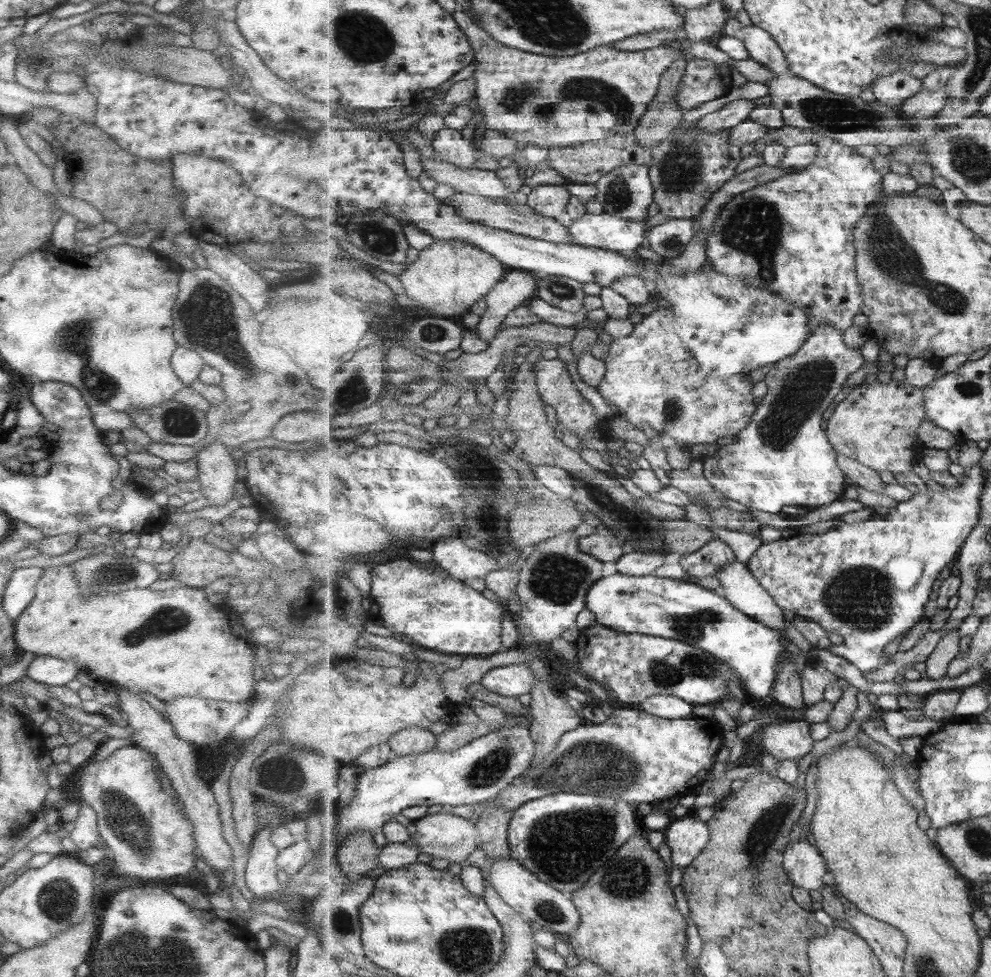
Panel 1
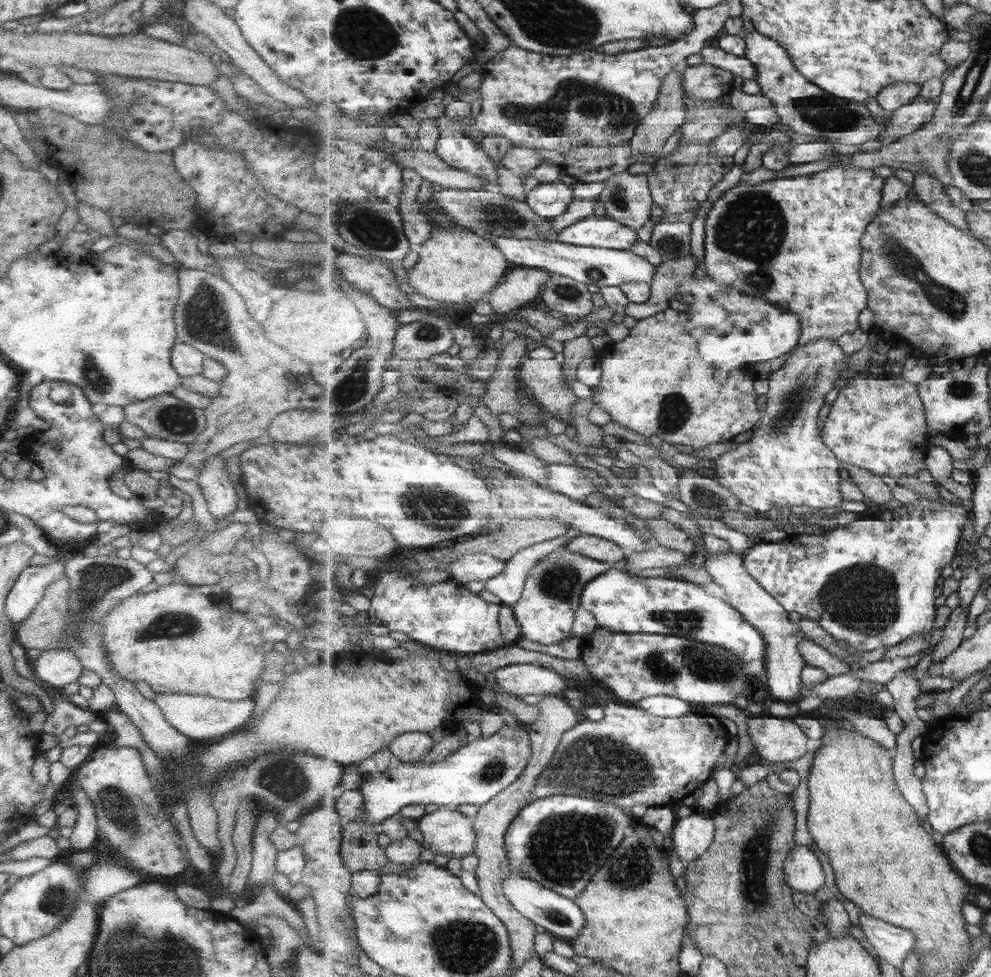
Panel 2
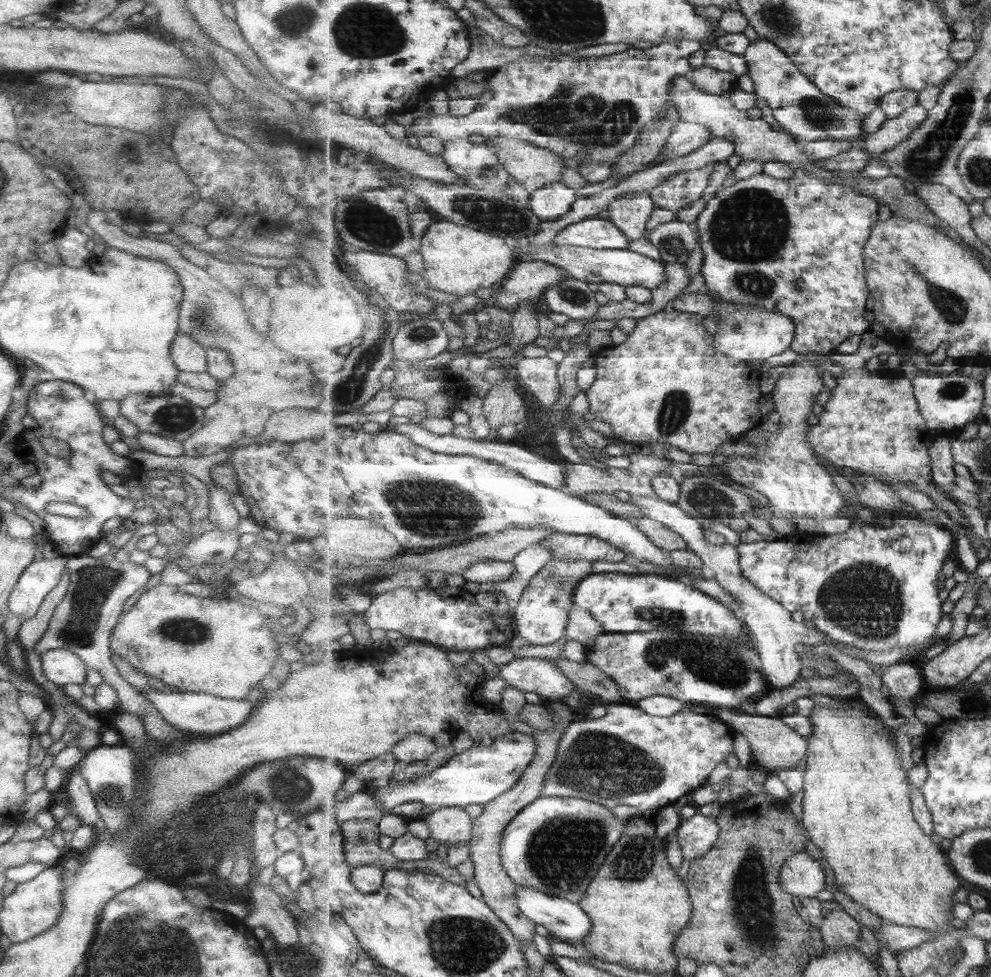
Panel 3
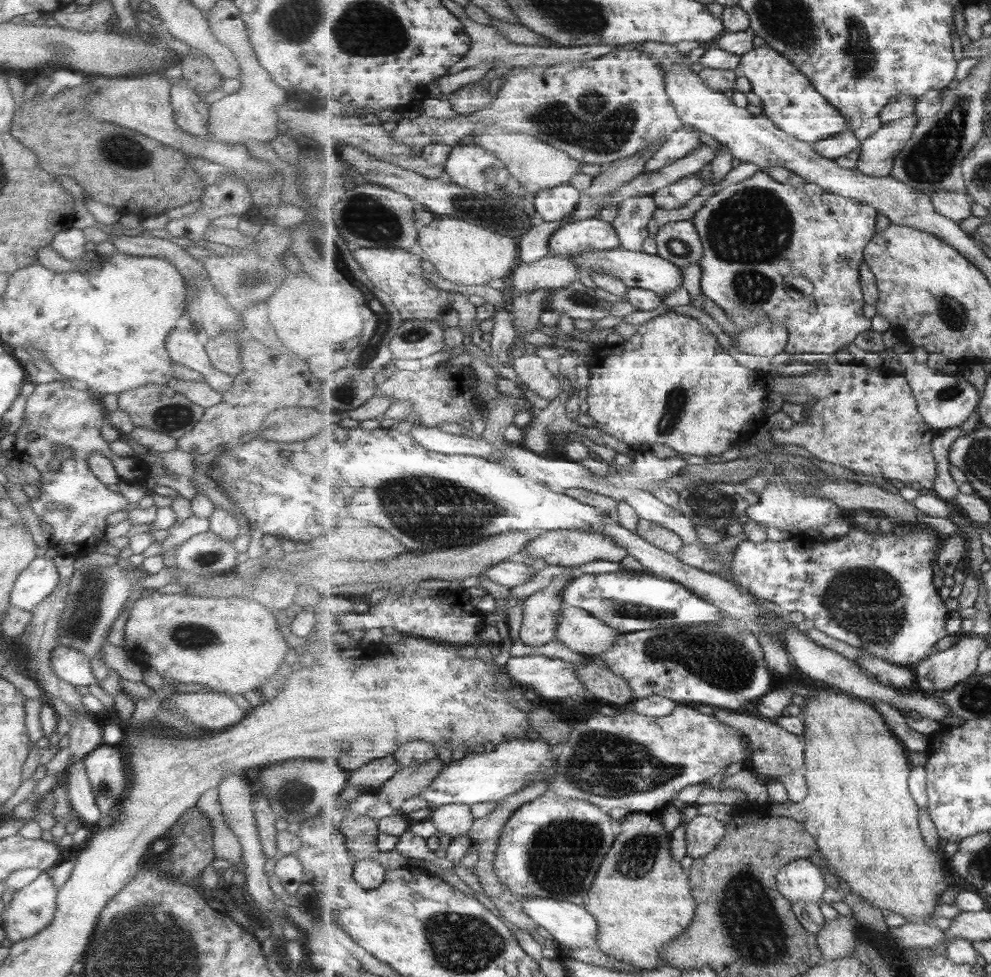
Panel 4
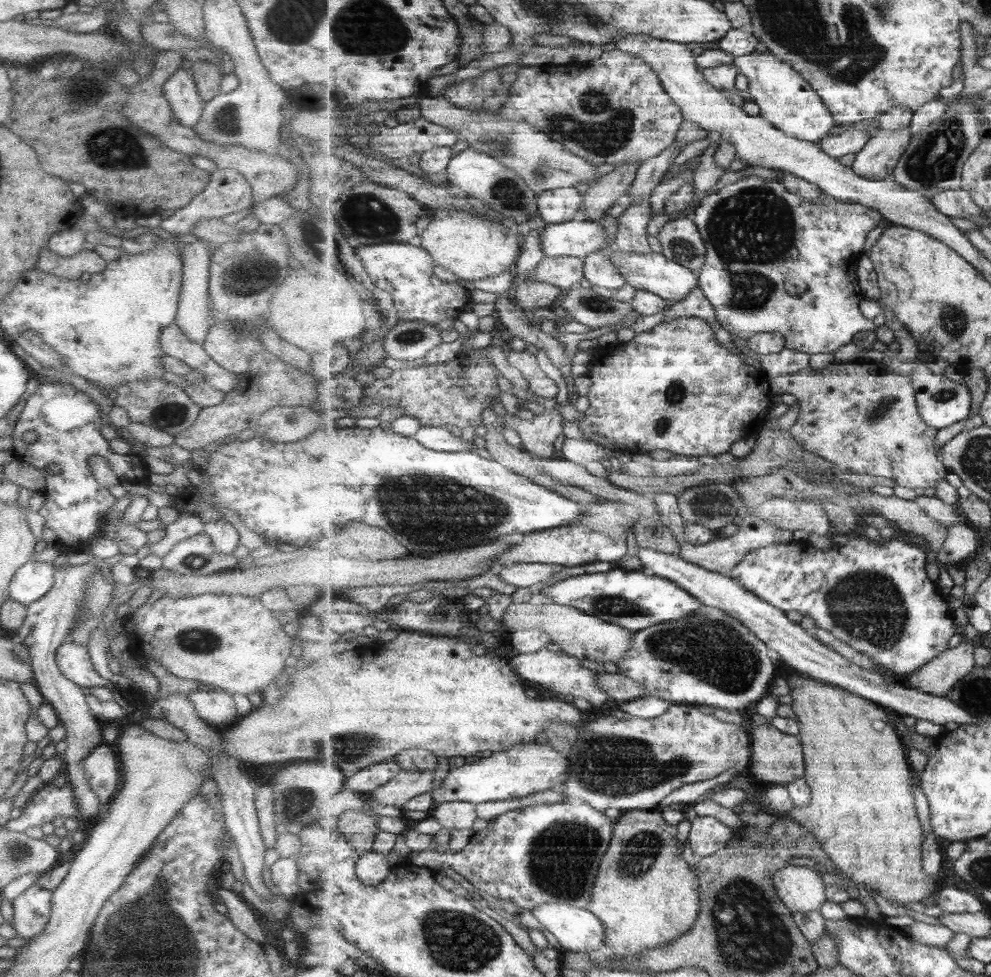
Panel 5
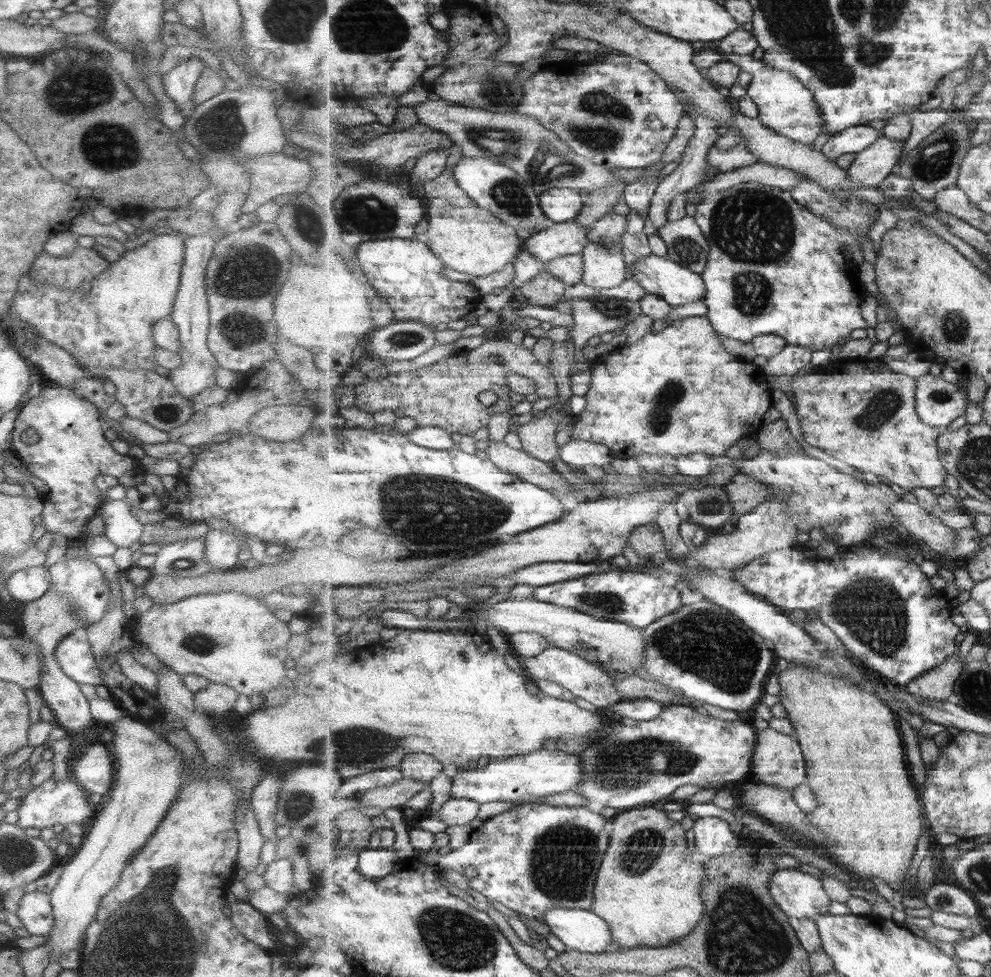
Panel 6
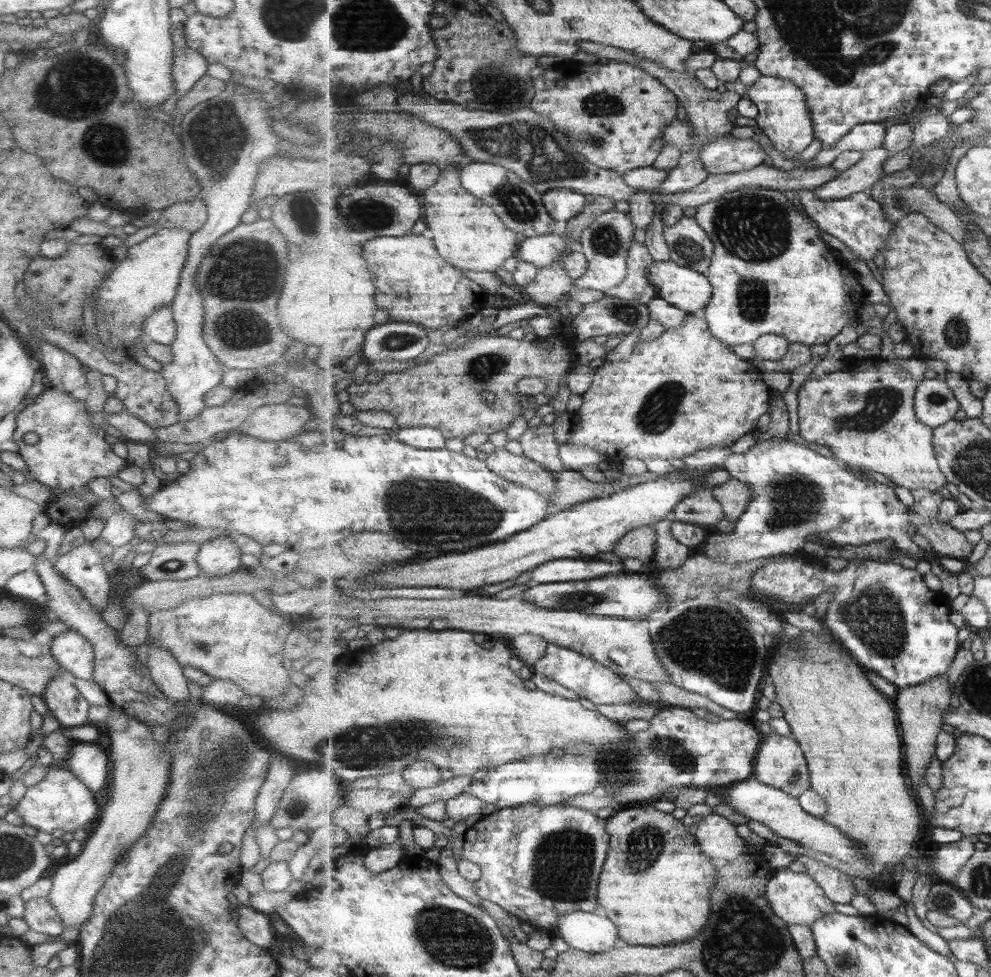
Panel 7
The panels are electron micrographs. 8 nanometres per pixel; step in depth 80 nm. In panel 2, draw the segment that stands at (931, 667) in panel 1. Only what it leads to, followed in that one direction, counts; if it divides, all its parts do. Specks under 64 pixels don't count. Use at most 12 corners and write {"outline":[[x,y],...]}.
{"outline":[[969,607],[949,616],[932,648],[932,664],[953,654],[964,641]]}

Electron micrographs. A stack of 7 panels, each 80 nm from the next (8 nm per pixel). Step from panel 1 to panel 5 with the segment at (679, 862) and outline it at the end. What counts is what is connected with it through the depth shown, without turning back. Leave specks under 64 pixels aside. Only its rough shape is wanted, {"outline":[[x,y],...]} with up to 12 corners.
{"outline":[[715,817],[693,819],[690,864],[731,845],[735,828]]}

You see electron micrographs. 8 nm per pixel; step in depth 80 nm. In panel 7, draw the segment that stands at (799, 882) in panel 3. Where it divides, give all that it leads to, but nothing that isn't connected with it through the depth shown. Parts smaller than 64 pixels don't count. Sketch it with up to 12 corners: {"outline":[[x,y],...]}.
{"outline":[[781,869],[766,887],[788,925],[813,926],[835,912],[814,878]]}

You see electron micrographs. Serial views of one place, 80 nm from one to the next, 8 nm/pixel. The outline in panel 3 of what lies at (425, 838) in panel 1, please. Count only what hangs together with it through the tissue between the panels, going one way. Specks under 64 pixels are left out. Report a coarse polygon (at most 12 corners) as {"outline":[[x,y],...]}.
{"outline":[[463,807],[425,816],[430,837],[453,850],[473,838],[474,818]]}

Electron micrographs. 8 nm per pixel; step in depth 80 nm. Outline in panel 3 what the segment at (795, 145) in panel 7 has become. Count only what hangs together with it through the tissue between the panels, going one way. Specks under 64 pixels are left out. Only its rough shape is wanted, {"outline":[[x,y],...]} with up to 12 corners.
{"outline":[[784,49],[745,51],[754,92],[800,142],[865,140]]}

